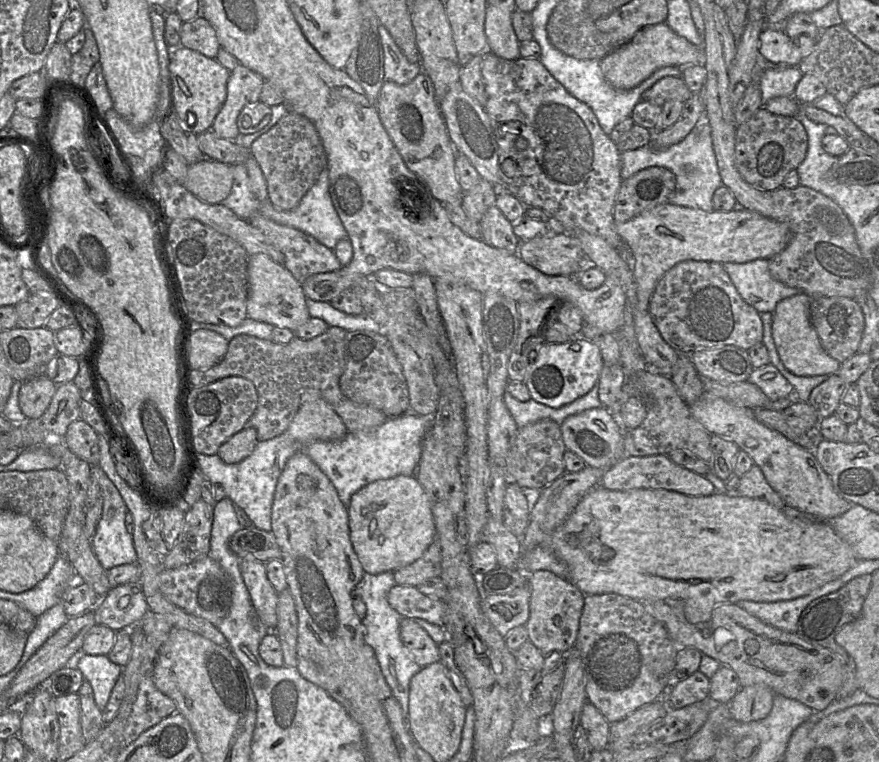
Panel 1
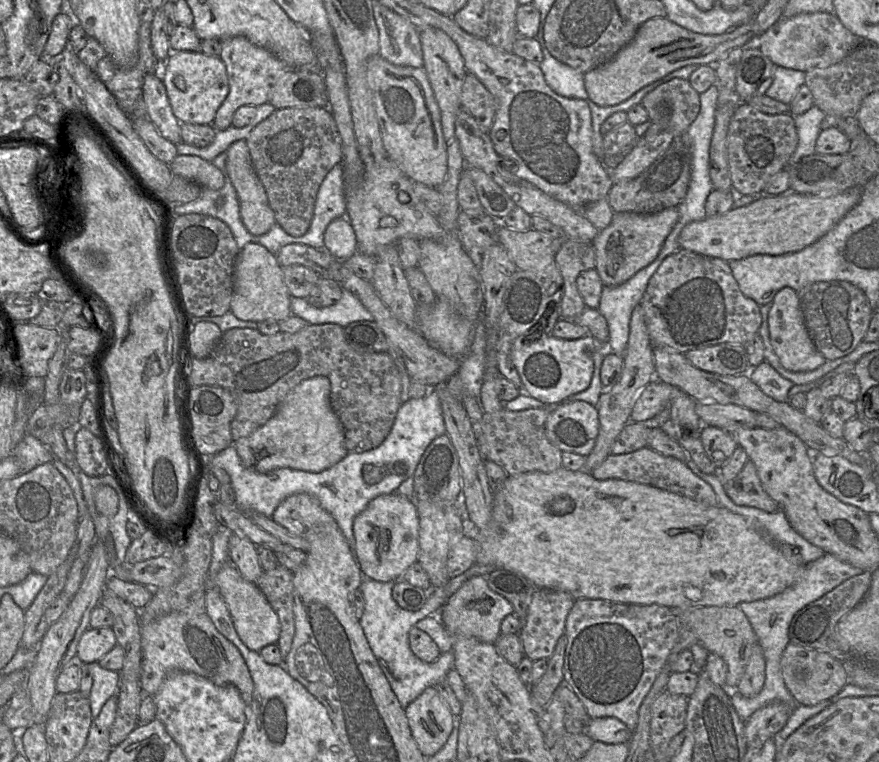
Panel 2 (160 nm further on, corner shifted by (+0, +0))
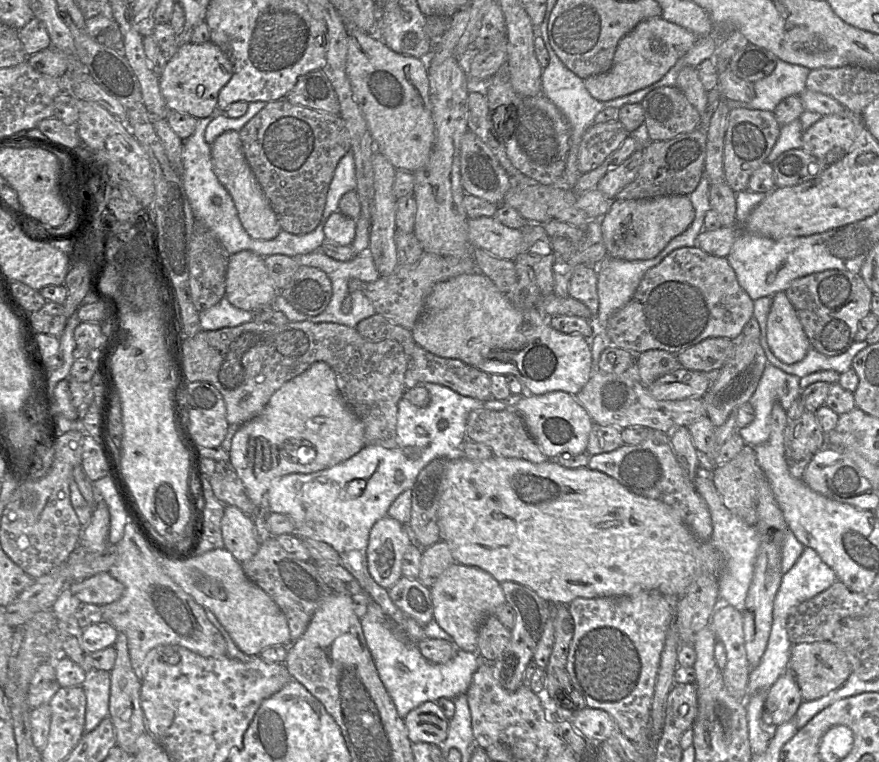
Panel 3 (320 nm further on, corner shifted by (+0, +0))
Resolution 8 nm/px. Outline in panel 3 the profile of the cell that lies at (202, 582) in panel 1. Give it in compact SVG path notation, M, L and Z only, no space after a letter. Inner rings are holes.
M108 572L69 582L65 588L68 588L81 603L100 606L117 601L124 592L123 584Z

